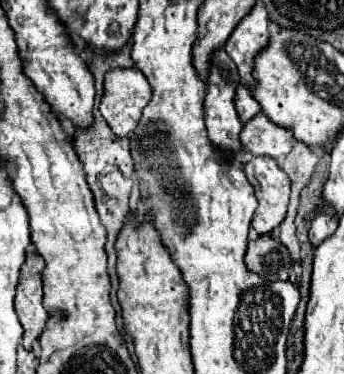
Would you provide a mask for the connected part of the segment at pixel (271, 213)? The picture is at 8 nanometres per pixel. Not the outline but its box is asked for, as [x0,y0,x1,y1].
[244,156,290,234]

